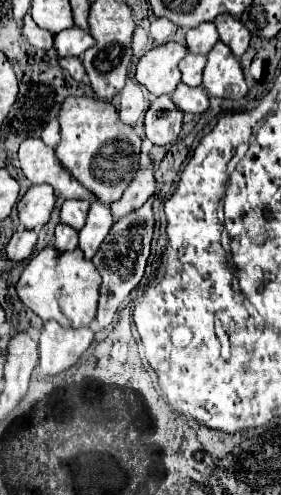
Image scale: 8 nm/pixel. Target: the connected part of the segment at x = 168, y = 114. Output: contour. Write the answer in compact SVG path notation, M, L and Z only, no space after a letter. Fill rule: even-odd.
M171 96L153 98L145 114L147 138L157 146L171 144L179 136L181 126L183 126L183 112L173 106Z

